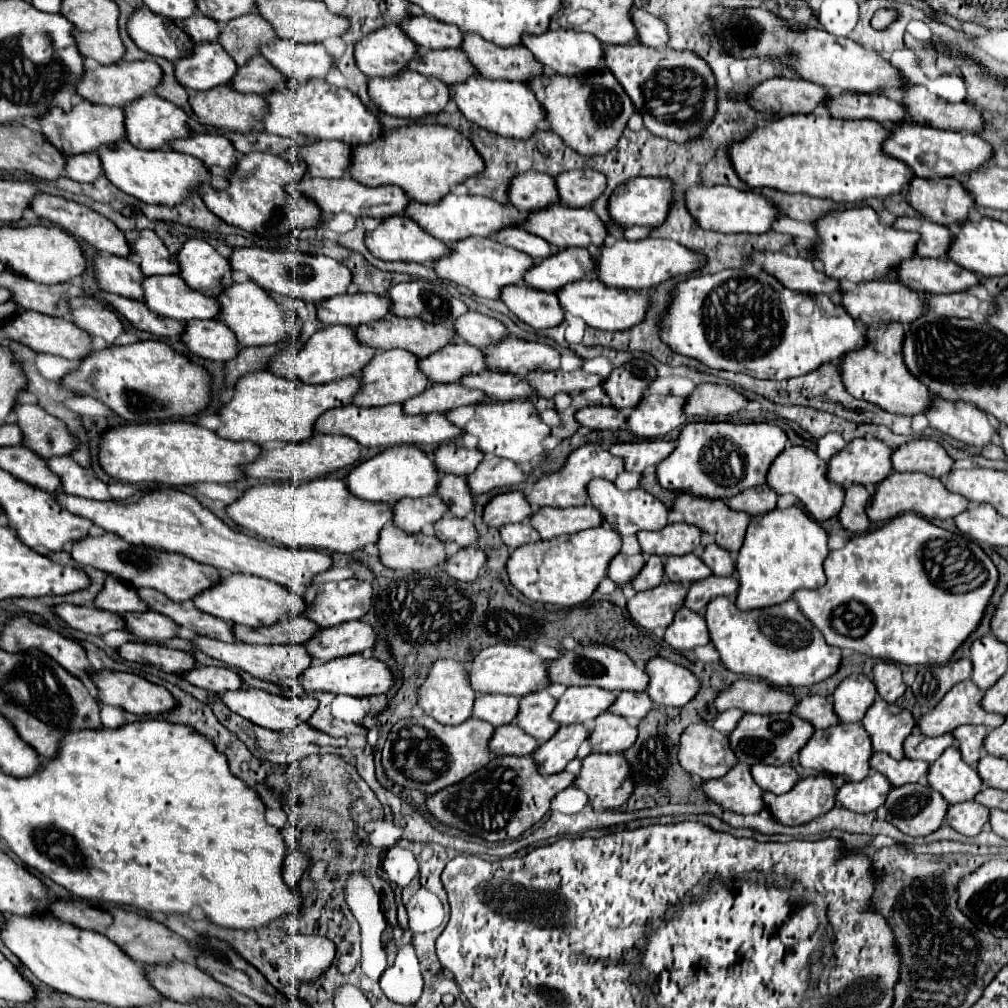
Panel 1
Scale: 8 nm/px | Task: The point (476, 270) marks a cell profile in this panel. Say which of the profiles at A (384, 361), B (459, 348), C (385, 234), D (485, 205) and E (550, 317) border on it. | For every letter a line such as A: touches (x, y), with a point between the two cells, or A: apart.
A: apart
B: apart
C: touches (441, 256)
D: touches (473, 235)
E: touches (506, 285)

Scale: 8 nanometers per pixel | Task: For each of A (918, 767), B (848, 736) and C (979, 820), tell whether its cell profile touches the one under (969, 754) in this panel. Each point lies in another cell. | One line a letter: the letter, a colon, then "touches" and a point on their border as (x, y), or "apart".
A: apart
B: apart
C: apart

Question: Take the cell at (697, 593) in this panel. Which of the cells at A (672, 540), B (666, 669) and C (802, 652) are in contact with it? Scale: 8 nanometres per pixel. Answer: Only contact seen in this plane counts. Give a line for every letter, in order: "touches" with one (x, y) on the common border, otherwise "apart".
A: apart
B: apart
C: touches (716, 597)

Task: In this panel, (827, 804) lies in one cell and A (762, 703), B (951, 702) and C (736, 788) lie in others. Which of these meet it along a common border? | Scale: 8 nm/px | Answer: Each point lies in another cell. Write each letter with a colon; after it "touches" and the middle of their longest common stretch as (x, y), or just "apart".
A: apart
B: apart
C: touches (764, 800)

